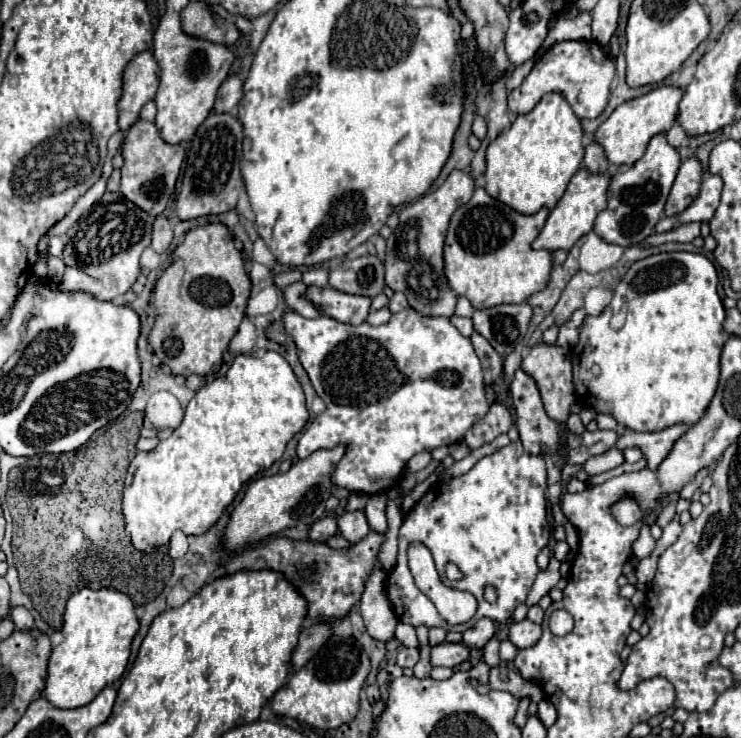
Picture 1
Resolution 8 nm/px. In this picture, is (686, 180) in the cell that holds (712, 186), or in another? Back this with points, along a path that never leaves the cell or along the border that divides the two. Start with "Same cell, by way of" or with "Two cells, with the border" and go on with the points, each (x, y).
Two cells, with the border (664, 216), (676, 216), (676, 214), (688, 209), (689, 205), (693, 204), (695, 197), (699, 194), (703, 177)

